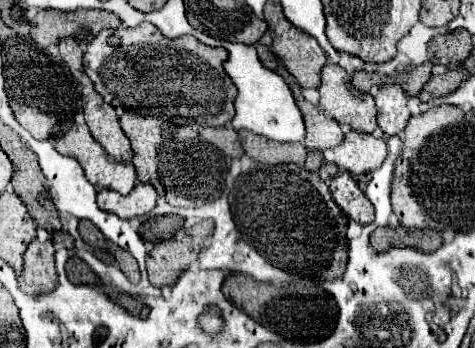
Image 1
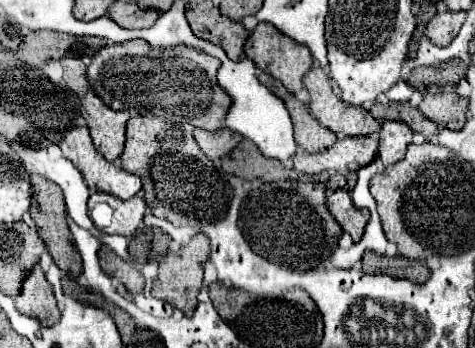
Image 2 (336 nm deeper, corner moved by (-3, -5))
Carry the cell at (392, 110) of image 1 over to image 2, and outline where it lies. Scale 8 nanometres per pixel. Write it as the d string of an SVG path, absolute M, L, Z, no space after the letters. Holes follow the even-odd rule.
M384 121L380 129L378 159L384 163L384 167L404 159L408 143L412 143L412 131L408 125L402 125L398 121Z

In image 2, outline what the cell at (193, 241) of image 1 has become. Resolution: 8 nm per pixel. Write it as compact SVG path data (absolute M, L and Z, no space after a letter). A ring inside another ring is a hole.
M200 233L188 245L180 247L178 253L168 253L160 261L160 273L158 273L158 279L154 281L152 295L156 299L170 303L172 307L180 309L184 315L190 317L196 311L196 305L198 305L196 297L200 293L200 287L202 287L202 271L204 271L206 261L208 261L208 237Z

